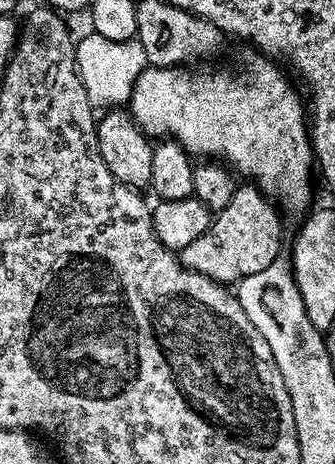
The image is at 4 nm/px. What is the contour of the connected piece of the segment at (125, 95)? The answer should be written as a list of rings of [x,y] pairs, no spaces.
[[[90,32],[77,41],[76,62],[80,69],[87,100],[98,110],[119,107],[131,99],[132,87],[148,66],[148,59],[138,39],[114,42],[112,39]]]

